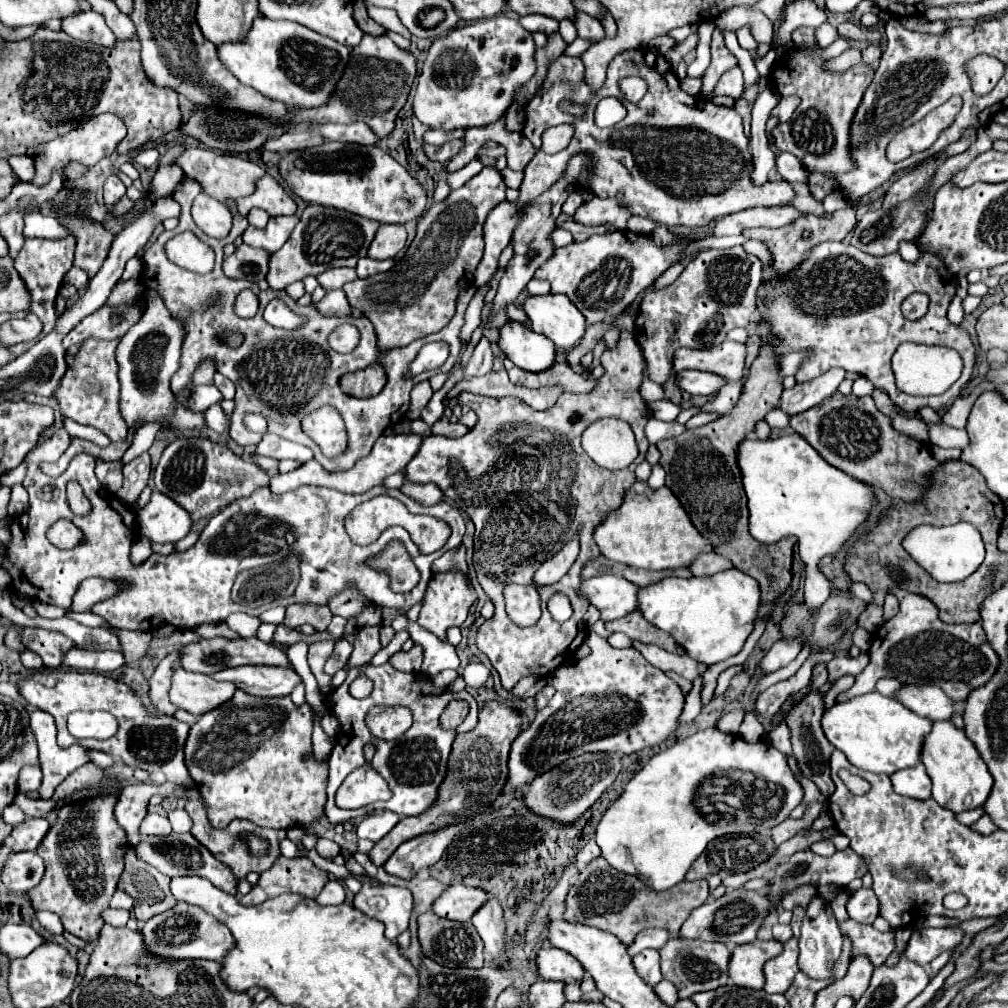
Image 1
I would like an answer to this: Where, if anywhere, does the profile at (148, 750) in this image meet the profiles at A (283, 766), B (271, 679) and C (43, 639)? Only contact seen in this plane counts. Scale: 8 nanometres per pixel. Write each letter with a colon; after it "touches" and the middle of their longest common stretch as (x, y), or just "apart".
A: touches (185, 759)
B: apart
C: touches (52, 670)

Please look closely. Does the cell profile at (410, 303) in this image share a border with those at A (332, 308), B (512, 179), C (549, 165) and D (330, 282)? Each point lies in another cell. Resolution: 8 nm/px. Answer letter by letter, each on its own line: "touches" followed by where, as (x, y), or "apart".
A: touches (346, 297)
B: touches (503, 180)
C: touches (484, 240)
D: touches (348, 281)

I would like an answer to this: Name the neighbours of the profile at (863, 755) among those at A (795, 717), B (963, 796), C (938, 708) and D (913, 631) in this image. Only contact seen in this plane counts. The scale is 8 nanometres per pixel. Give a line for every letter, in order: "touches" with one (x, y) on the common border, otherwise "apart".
A: touches (824, 732)
B: touches (924, 741)
C: touches (912, 710)
D: touches (856, 696)

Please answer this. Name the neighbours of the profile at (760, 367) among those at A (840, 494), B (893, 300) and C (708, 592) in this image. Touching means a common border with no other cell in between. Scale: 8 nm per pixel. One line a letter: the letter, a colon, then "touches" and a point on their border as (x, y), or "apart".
A: touches (747, 498)
B: touches (773, 343)
C: touches (754, 579)

